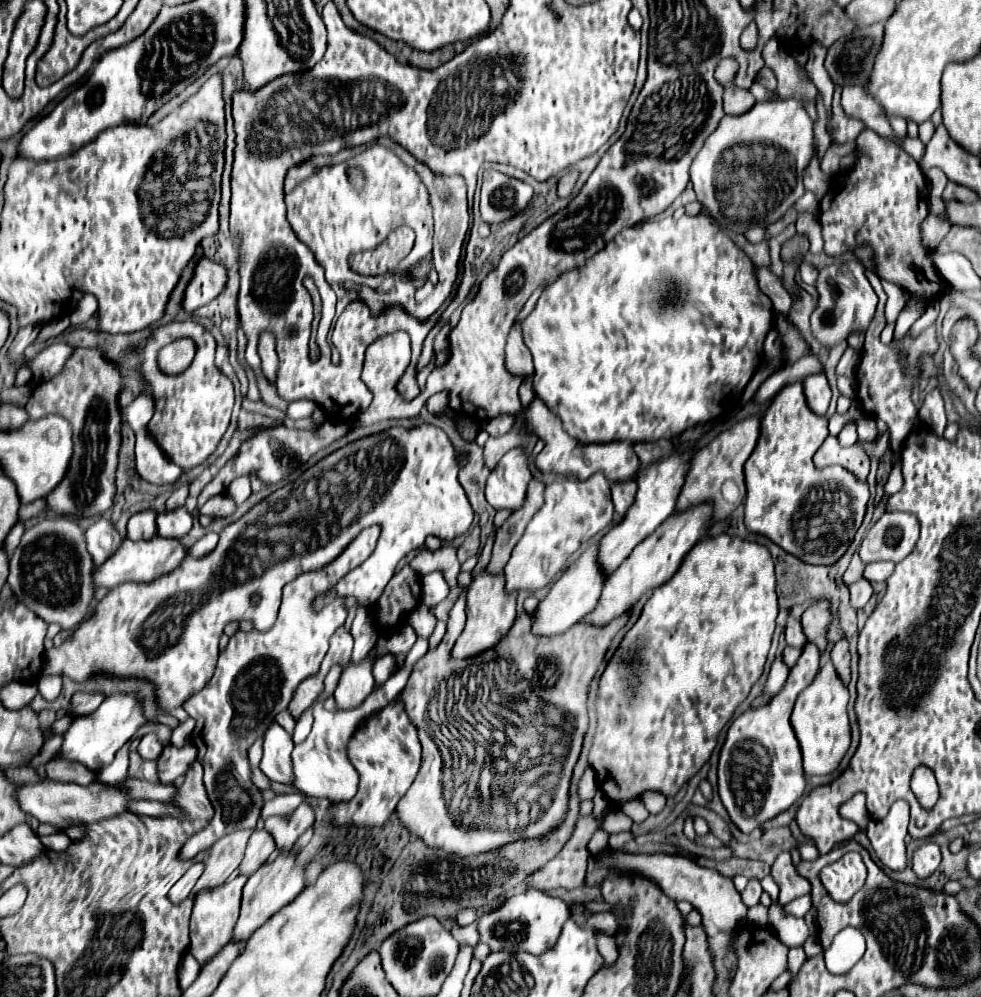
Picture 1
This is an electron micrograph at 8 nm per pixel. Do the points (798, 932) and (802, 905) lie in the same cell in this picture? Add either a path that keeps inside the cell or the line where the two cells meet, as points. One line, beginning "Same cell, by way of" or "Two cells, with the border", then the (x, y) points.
Two cells, with the border (782, 905), (782, 907), (785, 909), (785, 912), (788, 912), (789, 914), (791, 914), (791, 916), (796, 916), (797, 918), (804, 918)

